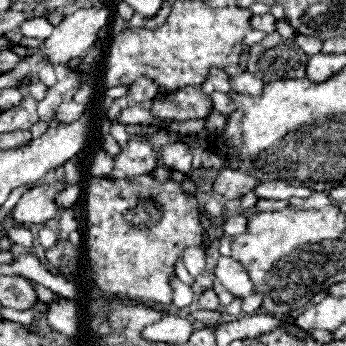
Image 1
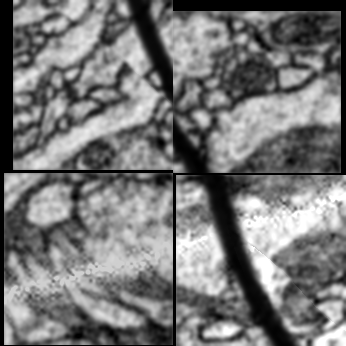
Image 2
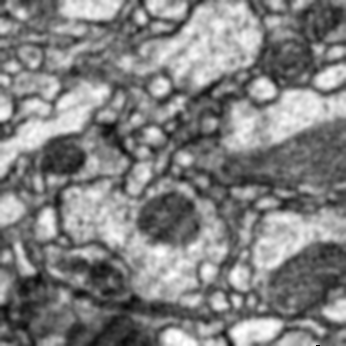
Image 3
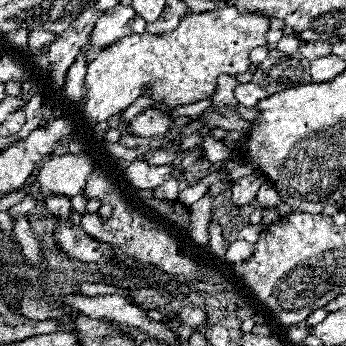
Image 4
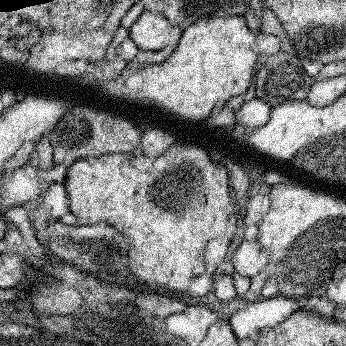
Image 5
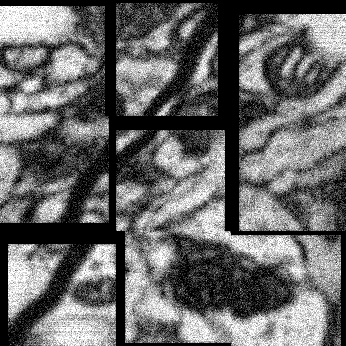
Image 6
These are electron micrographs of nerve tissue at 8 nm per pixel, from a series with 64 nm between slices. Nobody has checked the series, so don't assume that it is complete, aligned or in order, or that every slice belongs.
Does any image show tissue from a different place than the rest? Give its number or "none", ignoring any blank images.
6

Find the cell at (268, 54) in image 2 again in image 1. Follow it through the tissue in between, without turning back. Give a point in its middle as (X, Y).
(312, 46)

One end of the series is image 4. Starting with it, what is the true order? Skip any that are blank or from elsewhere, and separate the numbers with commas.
4, 2, 1, 5, 3

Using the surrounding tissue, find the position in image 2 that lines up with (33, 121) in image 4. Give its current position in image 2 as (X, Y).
(47, 136)

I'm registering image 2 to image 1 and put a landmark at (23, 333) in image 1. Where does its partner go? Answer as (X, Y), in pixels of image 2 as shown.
(42, 324)

